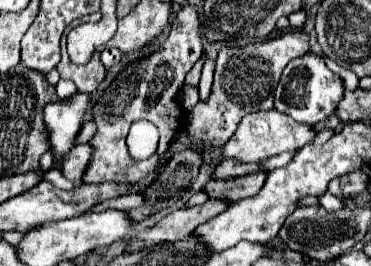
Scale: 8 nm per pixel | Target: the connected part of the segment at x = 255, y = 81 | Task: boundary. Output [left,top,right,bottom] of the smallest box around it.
[186,31,308,149]

